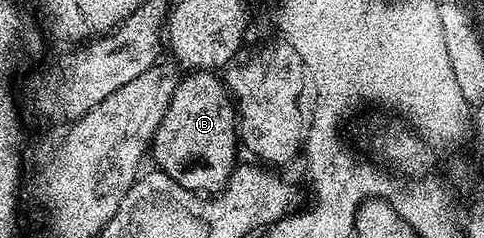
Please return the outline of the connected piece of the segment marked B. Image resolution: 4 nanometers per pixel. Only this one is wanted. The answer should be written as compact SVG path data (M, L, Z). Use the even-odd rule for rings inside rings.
M193 72L189 77L180 79L175 94L172 95L164 115L161 129L157 132L157 144L165 151L169 174L184 189L191 189L198 194L215 194L233 174L237 160L237 124L239 120L228 91L211 72Z

